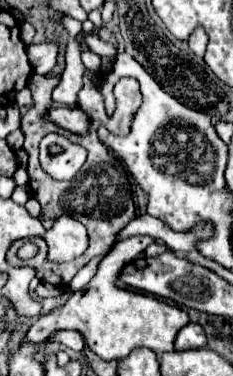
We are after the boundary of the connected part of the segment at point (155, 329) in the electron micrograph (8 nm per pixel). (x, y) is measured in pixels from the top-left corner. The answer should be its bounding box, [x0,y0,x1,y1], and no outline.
[25,236,189,360]

